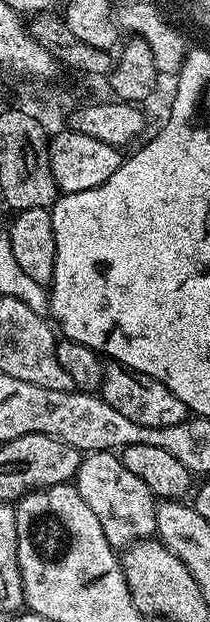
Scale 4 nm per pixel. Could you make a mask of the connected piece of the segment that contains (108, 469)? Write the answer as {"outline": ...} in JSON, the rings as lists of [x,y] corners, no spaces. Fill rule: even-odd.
{"outline":[[[110,451],[85,454],[81,458],[74,486],[82,501],[94,509],[94,517],[98,517],[106,533],[106,541],[110,541],[112,547],[127,549],[139,539],[151,539],[156,535],[157,496],[153,495],[142,477],[130,473],[130,469],[122,465],[119,454]]]}

